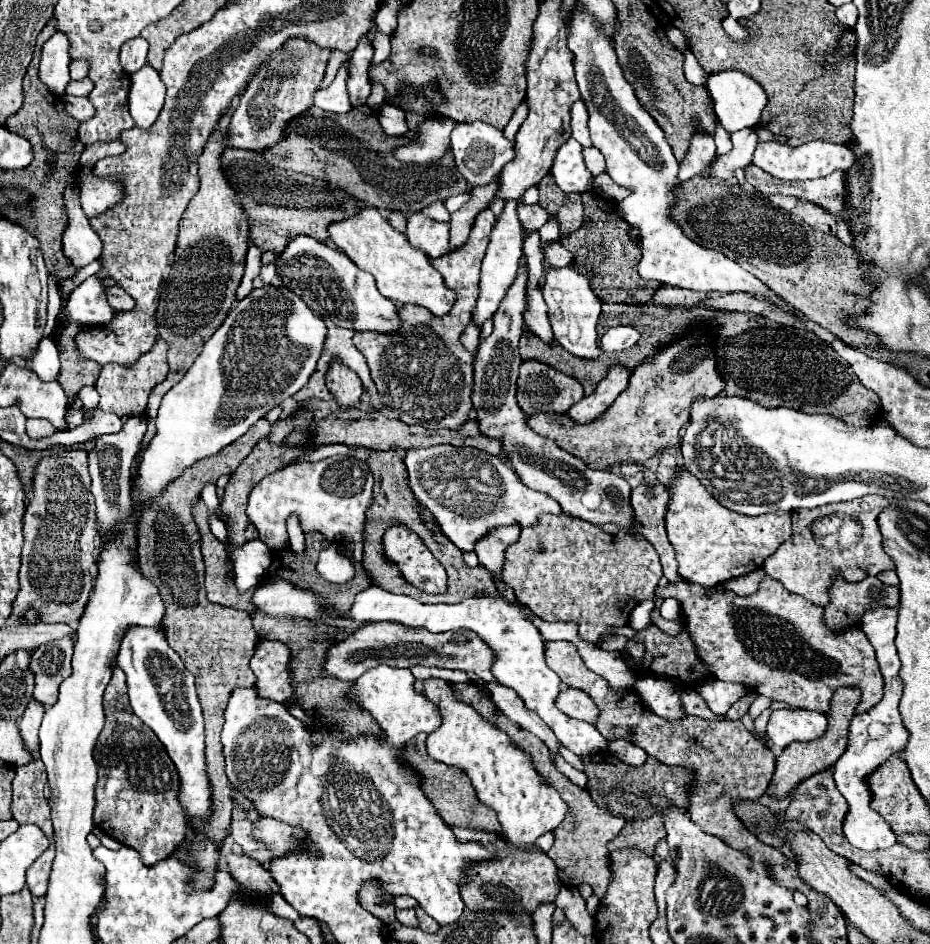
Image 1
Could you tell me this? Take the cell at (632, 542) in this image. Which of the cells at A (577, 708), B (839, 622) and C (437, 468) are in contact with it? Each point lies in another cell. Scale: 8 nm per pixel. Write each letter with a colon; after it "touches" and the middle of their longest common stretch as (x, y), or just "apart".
A: apart
B: apart
C: touches (541, 514)

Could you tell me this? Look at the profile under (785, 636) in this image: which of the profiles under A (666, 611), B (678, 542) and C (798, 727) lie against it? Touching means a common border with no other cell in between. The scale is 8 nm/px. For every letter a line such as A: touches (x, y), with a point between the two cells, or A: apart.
A: touches (678, 602)
B: touches (701, 584)
C: touches (811, 710)

